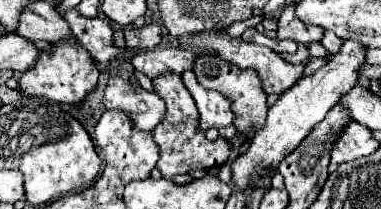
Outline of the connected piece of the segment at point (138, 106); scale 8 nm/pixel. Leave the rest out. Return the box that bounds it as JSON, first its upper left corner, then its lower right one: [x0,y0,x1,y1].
[105,78,165,130]

